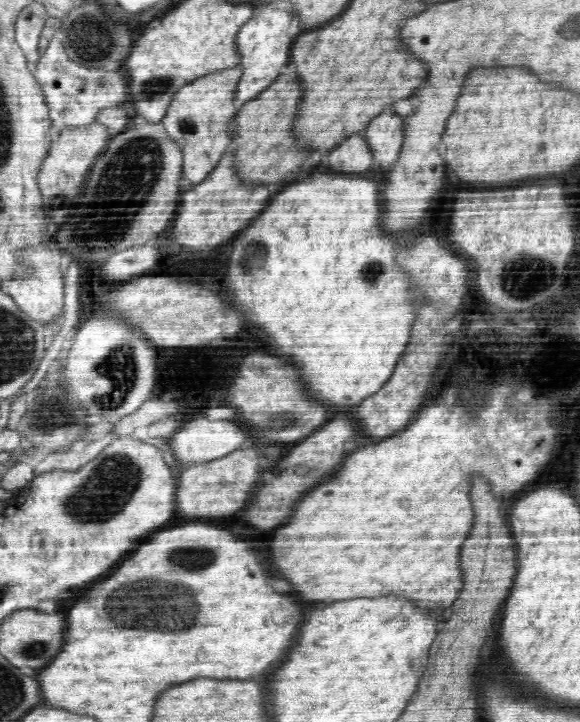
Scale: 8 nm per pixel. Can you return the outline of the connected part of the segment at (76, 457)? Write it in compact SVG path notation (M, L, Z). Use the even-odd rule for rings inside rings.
M109 433L102 439L91 442L85 440L74 442L68 448L49 453L35 466L34 476L51 470L78 470L84 464L92 462L113 441L114 433Z

